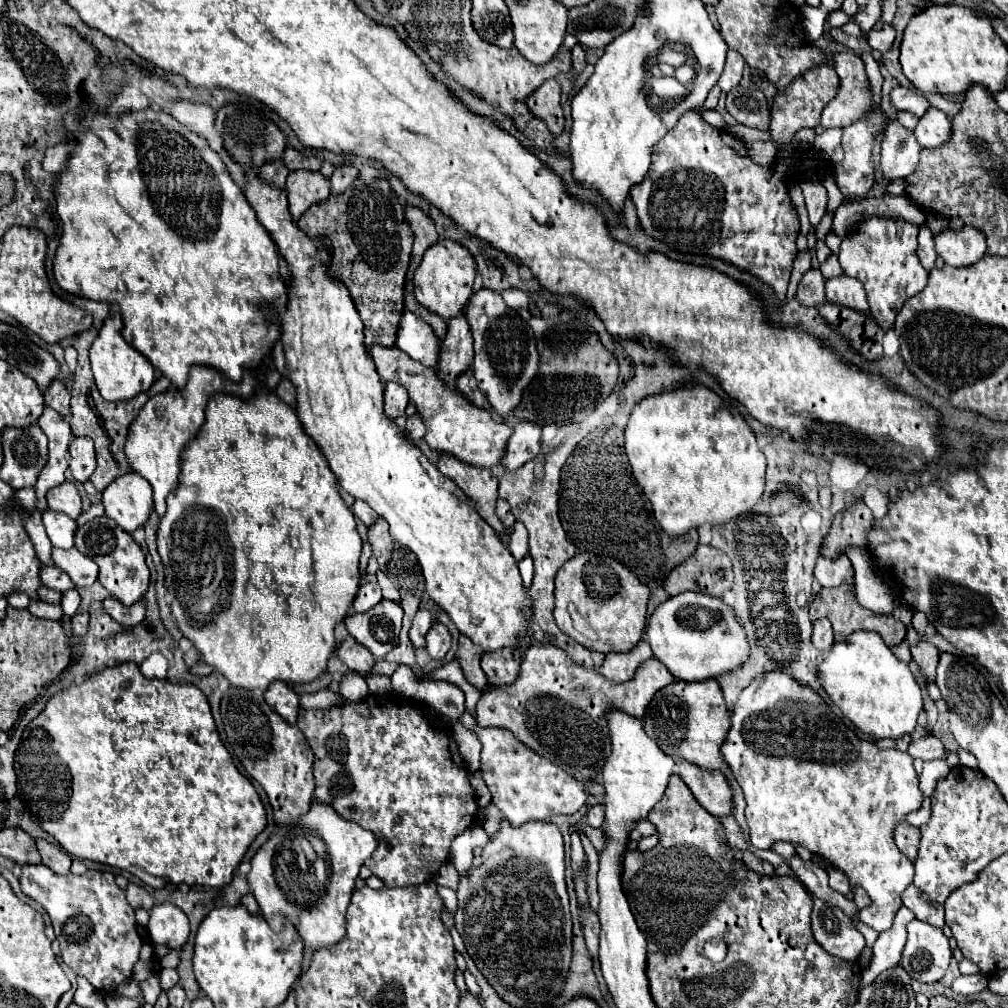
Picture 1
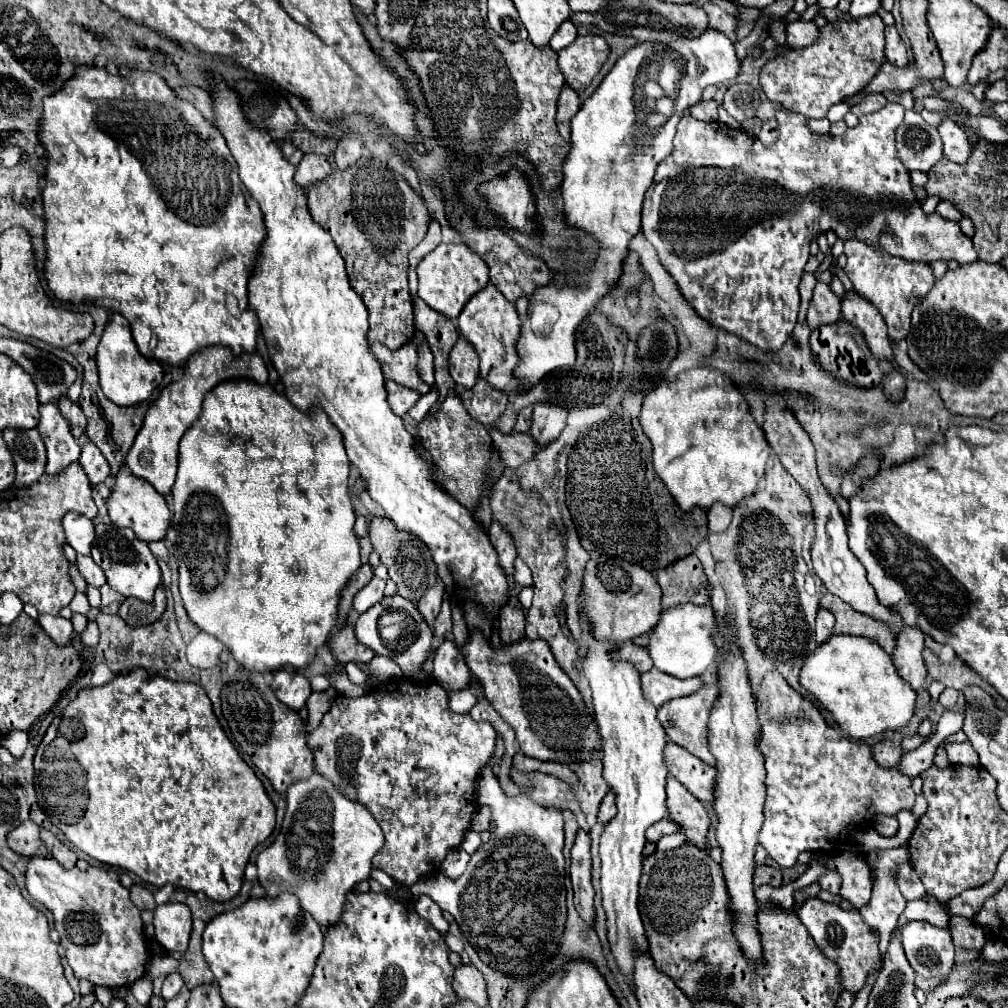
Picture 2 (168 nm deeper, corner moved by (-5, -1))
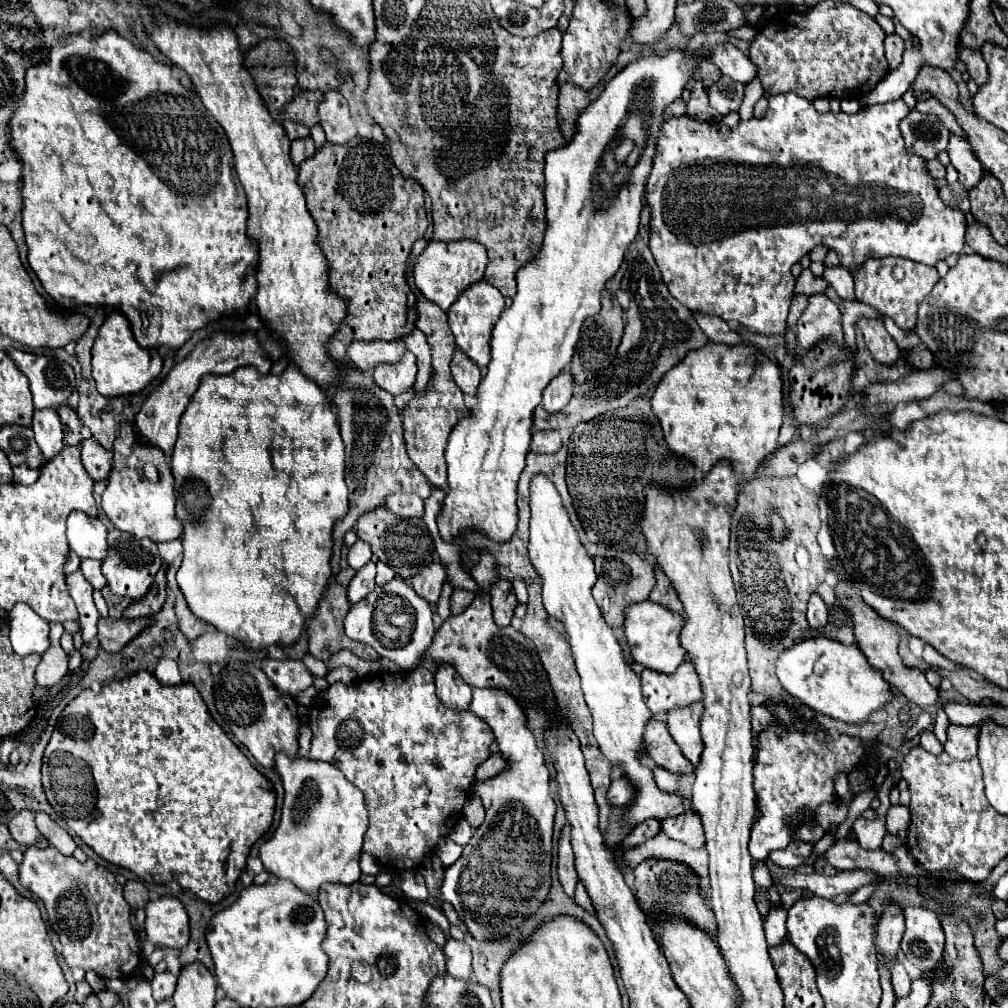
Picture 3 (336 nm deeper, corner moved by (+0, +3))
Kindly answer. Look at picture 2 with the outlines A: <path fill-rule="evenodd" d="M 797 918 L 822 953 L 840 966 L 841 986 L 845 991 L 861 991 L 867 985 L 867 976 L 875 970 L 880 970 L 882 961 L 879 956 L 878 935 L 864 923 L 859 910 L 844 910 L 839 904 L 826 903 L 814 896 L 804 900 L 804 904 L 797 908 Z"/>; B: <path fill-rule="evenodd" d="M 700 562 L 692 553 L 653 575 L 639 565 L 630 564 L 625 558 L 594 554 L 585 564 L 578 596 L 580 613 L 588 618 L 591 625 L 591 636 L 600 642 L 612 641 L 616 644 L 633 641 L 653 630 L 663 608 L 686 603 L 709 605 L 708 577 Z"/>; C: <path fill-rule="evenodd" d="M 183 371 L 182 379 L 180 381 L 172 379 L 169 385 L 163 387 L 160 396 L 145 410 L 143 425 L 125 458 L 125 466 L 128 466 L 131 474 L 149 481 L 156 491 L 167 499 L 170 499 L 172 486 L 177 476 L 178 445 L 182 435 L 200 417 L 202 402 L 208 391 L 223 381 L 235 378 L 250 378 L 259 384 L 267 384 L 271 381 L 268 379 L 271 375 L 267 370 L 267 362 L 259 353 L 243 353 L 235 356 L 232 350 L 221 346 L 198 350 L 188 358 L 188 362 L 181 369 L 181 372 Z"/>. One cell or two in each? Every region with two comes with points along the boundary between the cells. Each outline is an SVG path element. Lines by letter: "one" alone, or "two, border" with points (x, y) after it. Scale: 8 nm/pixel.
A: one
B: two, border (656, 575), (656, 582), (661, 591), (660, 604), (663, 607)
C: one

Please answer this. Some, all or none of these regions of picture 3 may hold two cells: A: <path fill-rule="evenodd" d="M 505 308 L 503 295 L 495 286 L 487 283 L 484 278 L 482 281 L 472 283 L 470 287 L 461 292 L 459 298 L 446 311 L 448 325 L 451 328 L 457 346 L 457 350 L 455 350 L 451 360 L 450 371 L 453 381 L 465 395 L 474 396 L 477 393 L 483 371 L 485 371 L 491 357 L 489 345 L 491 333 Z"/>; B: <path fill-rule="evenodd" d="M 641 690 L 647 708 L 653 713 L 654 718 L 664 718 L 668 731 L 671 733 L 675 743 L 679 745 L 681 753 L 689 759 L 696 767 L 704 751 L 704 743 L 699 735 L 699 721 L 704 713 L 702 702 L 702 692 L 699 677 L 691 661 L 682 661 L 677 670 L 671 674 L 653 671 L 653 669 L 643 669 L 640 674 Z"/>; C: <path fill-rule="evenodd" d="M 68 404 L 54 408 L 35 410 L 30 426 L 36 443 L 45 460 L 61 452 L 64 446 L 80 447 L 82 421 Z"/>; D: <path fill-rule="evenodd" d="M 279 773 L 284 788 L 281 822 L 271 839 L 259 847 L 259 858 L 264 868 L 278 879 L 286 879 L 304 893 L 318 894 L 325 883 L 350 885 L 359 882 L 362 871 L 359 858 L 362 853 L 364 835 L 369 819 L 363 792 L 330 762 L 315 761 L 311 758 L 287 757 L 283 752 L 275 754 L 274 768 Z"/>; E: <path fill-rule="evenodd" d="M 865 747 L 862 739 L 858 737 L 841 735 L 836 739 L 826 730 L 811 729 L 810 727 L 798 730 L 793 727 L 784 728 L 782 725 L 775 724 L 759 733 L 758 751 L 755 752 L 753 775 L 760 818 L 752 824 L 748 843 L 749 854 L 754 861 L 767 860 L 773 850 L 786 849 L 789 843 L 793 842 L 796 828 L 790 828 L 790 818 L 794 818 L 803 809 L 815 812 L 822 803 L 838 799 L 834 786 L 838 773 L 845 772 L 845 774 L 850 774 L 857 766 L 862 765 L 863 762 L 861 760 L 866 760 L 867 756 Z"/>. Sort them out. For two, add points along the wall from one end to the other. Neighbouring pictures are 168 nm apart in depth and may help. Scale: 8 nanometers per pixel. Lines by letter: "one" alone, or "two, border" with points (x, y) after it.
A: two, border (457, 349), (459, 348), (482, 371)
B: two, border (701, 701), (698, 700), (674, 708), (664, 718)
C: two, border (56, 410), (62, 426), (62, 441), (64, 445)
D: one
E: one

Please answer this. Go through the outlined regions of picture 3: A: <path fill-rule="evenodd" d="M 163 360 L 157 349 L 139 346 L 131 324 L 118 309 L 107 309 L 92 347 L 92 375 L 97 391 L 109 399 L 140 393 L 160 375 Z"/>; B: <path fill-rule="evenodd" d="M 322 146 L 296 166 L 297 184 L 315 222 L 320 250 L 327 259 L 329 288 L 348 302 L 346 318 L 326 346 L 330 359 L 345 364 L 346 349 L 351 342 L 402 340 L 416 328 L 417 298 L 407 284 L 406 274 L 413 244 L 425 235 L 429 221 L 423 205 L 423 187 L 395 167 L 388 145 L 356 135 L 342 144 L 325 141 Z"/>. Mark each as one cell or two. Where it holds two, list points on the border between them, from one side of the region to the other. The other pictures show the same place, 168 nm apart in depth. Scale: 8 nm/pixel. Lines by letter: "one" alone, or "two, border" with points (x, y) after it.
A: one
B: one

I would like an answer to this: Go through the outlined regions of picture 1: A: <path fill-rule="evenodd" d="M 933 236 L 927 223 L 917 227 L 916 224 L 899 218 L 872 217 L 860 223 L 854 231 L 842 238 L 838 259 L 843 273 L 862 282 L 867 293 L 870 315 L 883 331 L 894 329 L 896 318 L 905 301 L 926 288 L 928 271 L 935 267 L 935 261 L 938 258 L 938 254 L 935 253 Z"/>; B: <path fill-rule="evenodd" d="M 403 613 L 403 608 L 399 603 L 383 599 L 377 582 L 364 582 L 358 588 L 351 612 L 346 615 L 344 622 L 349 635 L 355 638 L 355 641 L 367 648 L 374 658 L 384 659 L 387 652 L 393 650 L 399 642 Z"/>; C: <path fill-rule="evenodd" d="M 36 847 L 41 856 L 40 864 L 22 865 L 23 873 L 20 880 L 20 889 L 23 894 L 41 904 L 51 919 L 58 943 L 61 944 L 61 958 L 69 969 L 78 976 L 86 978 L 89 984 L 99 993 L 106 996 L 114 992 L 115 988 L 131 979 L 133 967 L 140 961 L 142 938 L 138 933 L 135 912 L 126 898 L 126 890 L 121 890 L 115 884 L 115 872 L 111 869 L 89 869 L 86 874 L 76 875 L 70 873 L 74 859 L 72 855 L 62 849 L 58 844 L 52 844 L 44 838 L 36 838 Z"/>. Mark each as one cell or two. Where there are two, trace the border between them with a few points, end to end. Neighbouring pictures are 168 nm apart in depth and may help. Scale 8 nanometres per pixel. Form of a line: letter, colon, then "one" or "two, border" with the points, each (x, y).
A: two, border (918, 227), (916, 256), (927, 271)
B: two, border (382, 599), (365, 611), (351, 612)
C: two, border (42, 863), (44, 862), (59, 874), (69, 873)

